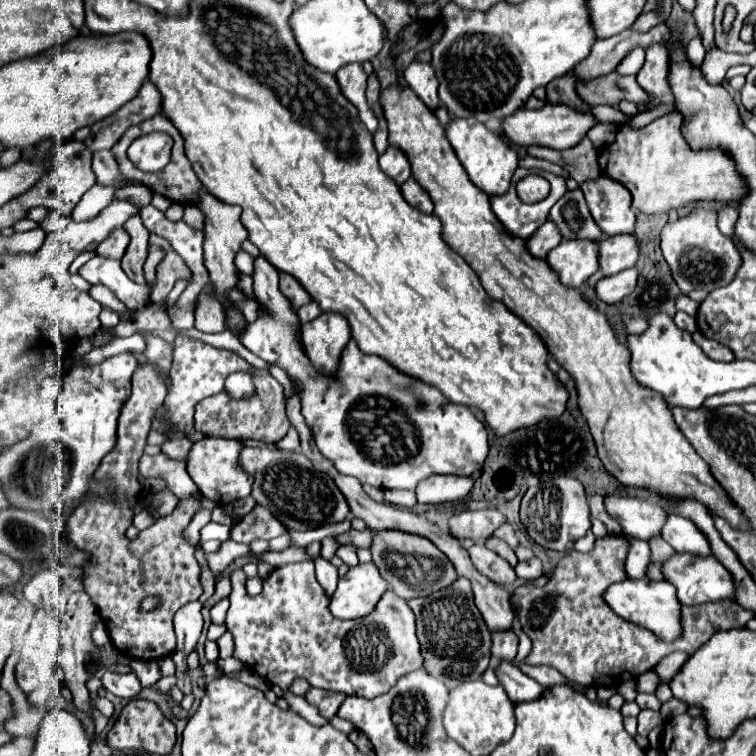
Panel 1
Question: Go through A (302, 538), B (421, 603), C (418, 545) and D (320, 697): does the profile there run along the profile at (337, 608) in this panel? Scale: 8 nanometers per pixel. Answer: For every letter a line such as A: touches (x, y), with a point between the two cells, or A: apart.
A: apart
B: apart
C: touches (380, 574)
D: apart

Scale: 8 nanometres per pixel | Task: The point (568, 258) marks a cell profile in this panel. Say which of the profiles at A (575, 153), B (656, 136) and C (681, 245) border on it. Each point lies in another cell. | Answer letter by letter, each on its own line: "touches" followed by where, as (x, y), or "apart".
A: apart
B: apart
C: apart

